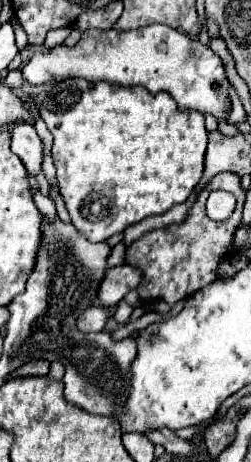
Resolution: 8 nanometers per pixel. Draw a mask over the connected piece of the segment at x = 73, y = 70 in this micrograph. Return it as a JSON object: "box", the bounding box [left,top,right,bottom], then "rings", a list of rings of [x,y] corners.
{"box":[21,24,231,120],"rings":[[[151,24],[147,28],[139,30],[85,30],[81,34],[81,40],[75,46],[55,46],[51,50],[37,50],[33,58],[21,68],[23,80],[29,82],[31,86],[41,86],[41,84],[55,84],[63,82],[67,78],[83,78],[87,82],[111,82],[111,84],[121,84],[121,86],[145,86],[151,94],[157,92],[167,92],[175,98],[179,104],[179,110],[195,110],[201,114],[211,114],[217,120],[225,120],[231,114],[231,96],[229,96],[229,80],[225,76],[225,68],[221,58],[205,44],[201,44],[197,38],[191,38],[179,30],[173,30],[171,26],[165,24]]]}

